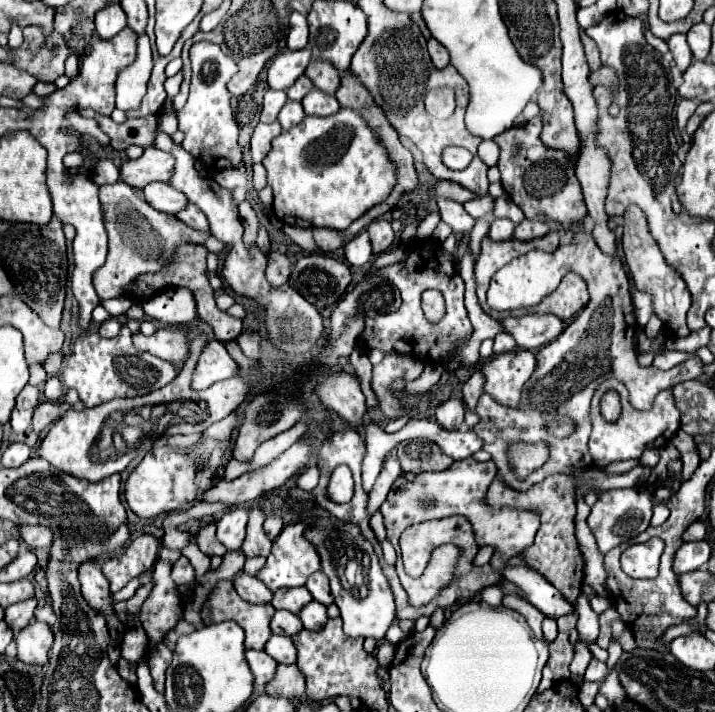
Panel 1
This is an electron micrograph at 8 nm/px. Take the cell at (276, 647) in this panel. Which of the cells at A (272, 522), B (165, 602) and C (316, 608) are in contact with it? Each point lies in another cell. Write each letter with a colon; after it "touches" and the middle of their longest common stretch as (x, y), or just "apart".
A: apart
B: apart
C: apart

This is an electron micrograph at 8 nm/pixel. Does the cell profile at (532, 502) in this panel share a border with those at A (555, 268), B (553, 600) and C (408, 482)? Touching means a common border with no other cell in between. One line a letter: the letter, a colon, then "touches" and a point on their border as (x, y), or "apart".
A: touches (533, 485)
B: touches (551, 584)
C: touches (517, 510)

